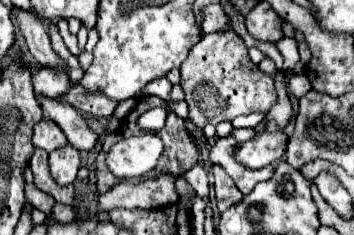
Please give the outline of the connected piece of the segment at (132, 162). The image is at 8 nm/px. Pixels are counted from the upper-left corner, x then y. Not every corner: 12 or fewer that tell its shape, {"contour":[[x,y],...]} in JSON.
{"contour":[[154,132],[130,136],[108,152],[118,178],[148,174],[162,156]]}

